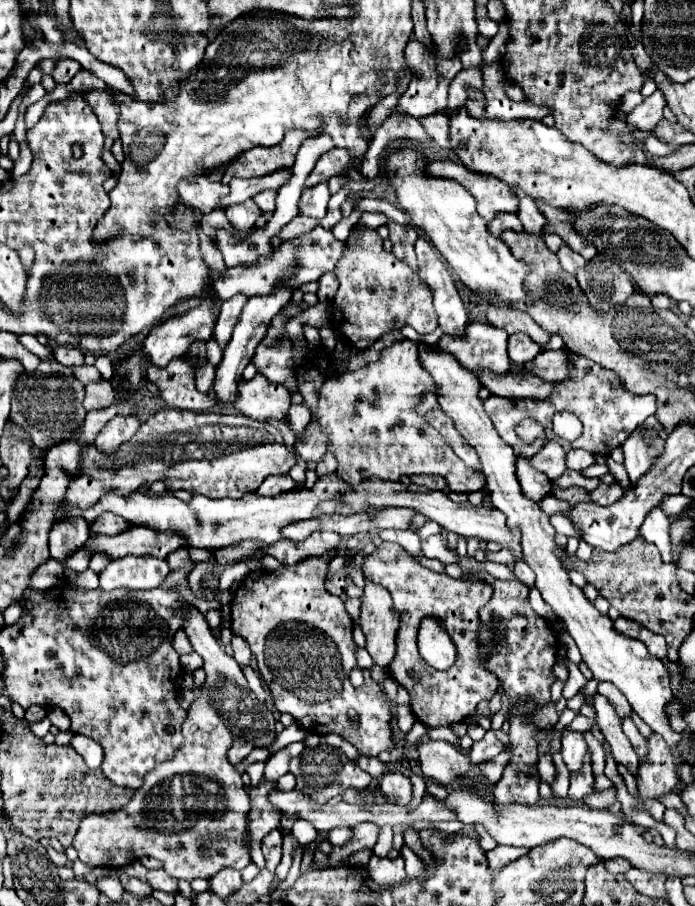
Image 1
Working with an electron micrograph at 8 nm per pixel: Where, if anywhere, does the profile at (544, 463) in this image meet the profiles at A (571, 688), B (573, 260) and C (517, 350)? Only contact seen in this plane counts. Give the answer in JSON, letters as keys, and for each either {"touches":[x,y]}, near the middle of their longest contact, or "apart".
{"A":"apart","B":"apart","C":"apart"}

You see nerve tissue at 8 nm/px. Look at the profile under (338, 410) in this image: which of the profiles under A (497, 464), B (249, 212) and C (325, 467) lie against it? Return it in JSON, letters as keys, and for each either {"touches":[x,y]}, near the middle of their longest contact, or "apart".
{"A":{"touches":[427,371]},"B":"apart","C":{"touches":[335,459]}}

